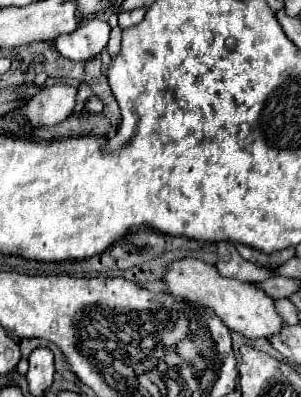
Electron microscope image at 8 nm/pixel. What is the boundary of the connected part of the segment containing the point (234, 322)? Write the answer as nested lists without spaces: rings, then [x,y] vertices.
[[[192,258],[172,262],[172,266],[168,268],[168,272],[164,276],[164,284],[166,284],[168,292],[180,300],[212,308],[218,314],[218,318],[224,322],[226,328],[242,334],[244,338],[270,340],[272,336],[282,332],[284,320],[274,306],[274,298],[270,298],[262,288],[258,288],[254,284],[252,286],[238,284],[238,280],[218,274],[218,270],[206,262],[192,260]]]

